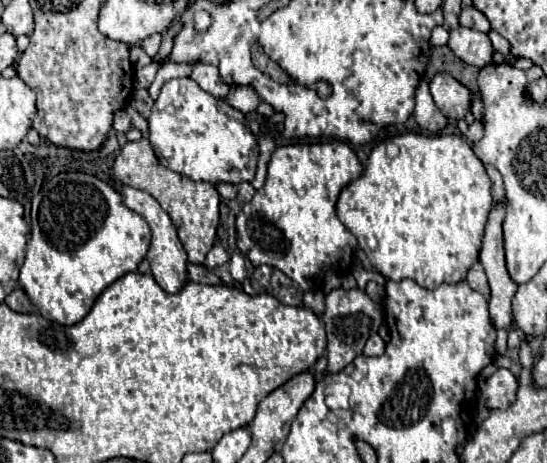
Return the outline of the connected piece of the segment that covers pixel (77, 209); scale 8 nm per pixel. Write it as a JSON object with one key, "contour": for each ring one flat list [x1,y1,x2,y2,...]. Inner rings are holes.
{"contour":[[59,173,41,187,41,207,37,221,31,223,31,239,21,267,21,287,43,317,49,317,61,325,75,325,81,317,85,317,85,313,89,313,93,301,105,287,125,273,137,271,137,265,149,249,149,239,151,231,147,221,139,213,125,207,121,193,111,185,87,173]]}

